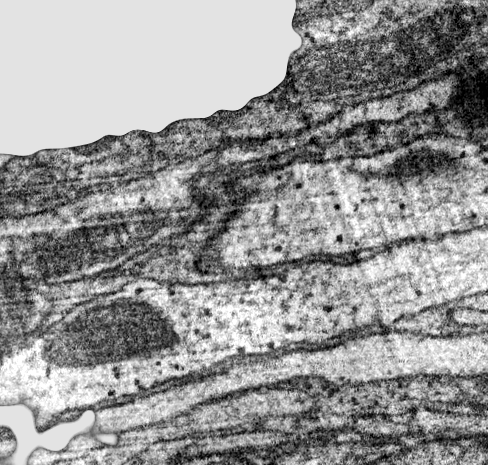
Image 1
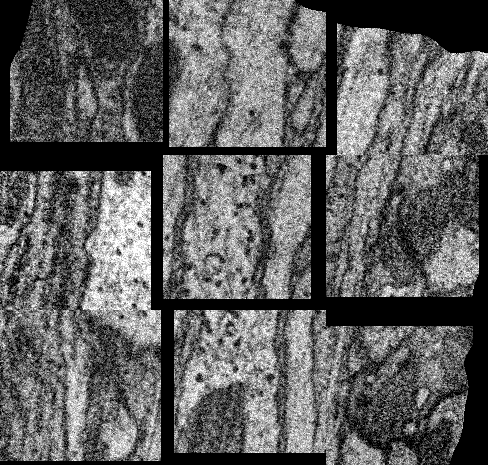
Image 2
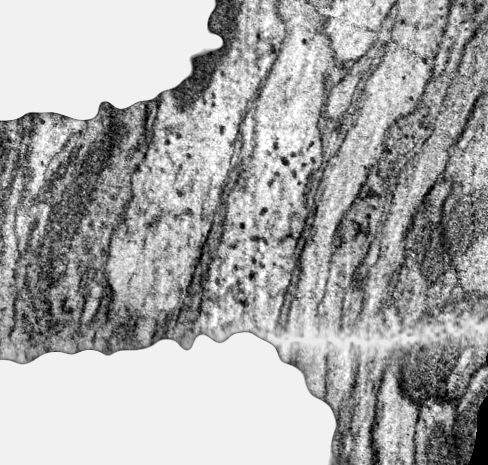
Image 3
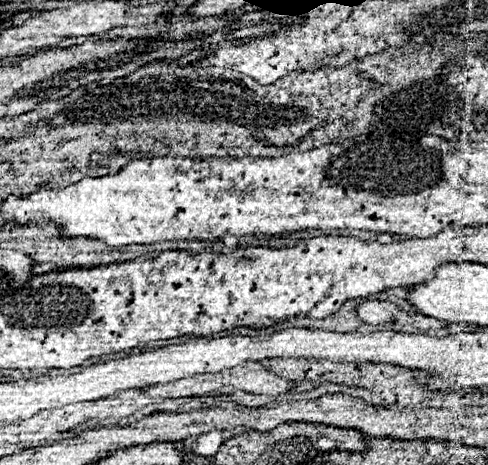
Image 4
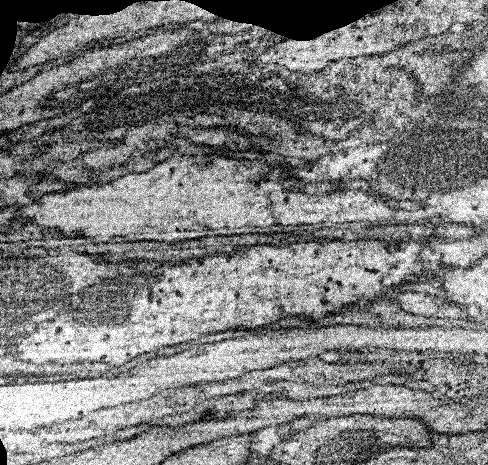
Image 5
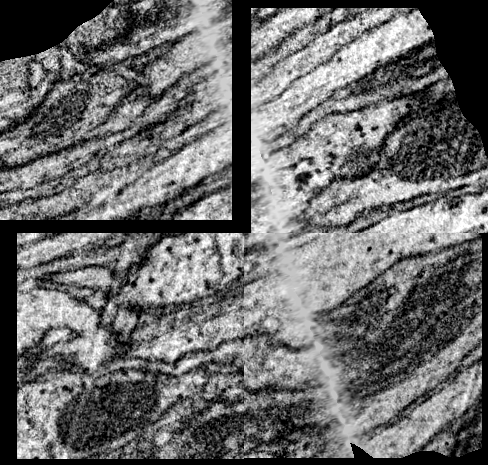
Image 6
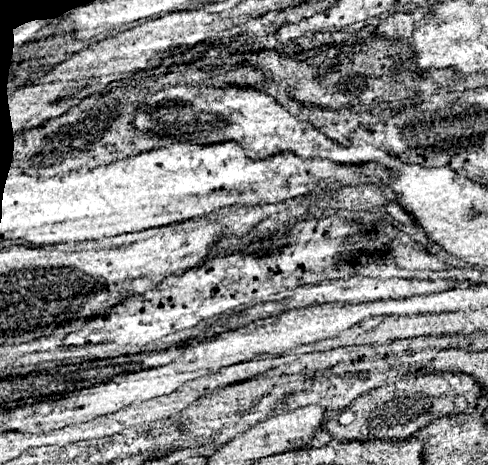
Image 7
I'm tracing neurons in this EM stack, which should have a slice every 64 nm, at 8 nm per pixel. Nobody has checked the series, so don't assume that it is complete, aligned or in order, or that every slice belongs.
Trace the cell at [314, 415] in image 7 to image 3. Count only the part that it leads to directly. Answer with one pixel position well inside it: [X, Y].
[396, 419]

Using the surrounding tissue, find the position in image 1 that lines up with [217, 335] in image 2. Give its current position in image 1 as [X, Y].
[216, 302]

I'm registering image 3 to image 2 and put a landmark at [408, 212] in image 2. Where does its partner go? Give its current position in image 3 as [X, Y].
[448, 213]

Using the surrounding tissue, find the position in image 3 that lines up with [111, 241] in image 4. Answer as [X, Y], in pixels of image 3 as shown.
[167, 328]

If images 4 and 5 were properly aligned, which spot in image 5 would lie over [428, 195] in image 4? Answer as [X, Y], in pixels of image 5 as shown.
[476, 188]

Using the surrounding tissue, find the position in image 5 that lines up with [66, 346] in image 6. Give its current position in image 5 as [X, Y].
[454, 240]

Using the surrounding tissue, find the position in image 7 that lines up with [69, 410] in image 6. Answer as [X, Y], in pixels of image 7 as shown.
[480, 139]

